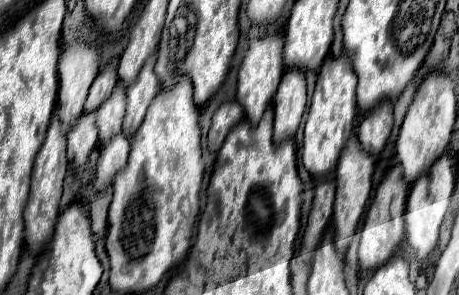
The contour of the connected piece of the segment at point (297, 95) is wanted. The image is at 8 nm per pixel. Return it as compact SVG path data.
M298 67L286 69L274 95L274 143L294 137L306 107L306 79Z

